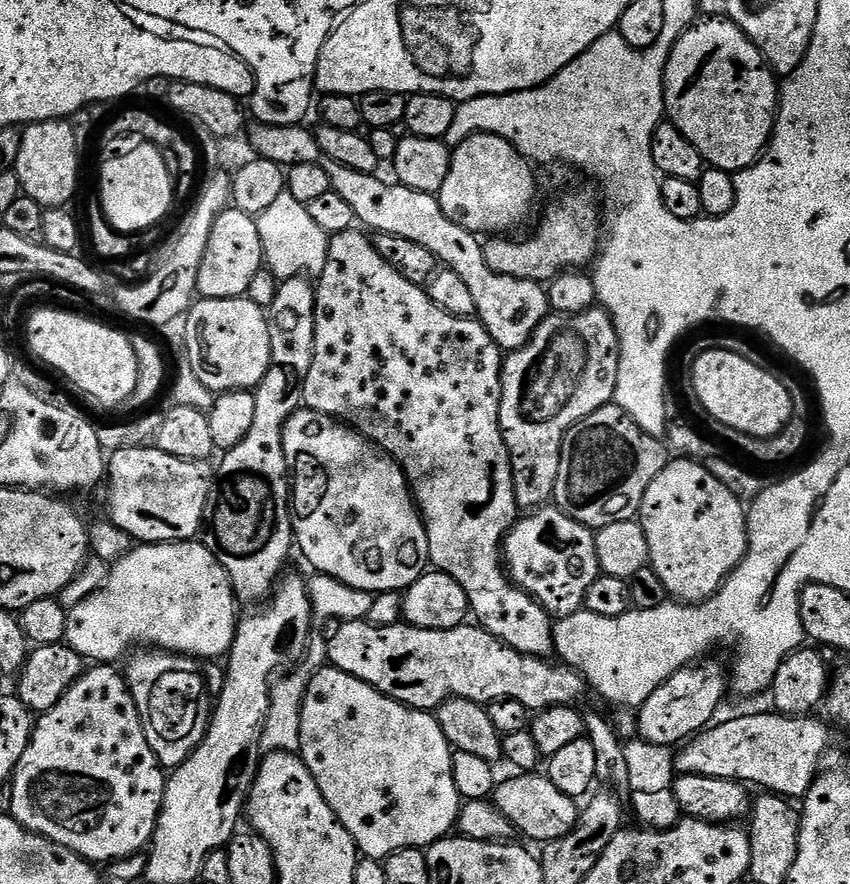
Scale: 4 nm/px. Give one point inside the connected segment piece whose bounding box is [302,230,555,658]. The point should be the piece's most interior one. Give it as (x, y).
(423, 385)

